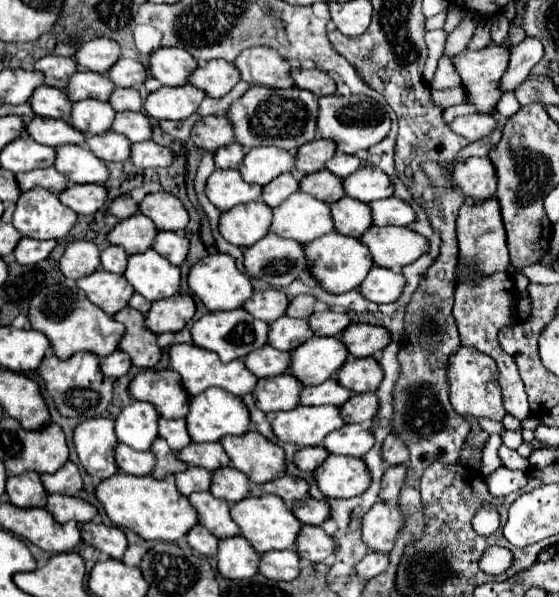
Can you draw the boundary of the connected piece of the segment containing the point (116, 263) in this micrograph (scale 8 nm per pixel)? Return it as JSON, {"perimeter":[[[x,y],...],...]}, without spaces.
{"perimeter":[[[108,245],[108,247],[100,253],[100,263],[102,263],[102,269],[104,269],[104,271],[122,275],[124,269],[126,269],[126,263],[128,263],[128,255],[126,255],[126,251],[124,251],[122,247]]]}

